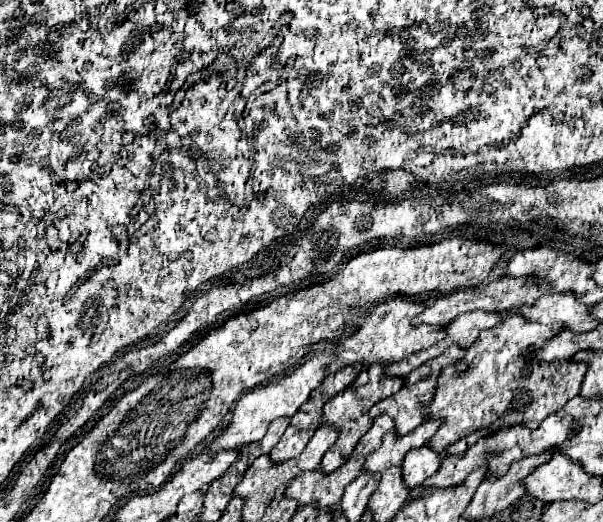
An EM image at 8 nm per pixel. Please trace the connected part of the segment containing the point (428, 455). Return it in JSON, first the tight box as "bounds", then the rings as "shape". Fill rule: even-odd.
{"bounds":[403,446,441,488],"shape":[[[429,446],[411,450],[403,460],[403,480],[409,488],[417,488],[437,472],[437,466],[441,466],[441,456]]]}

